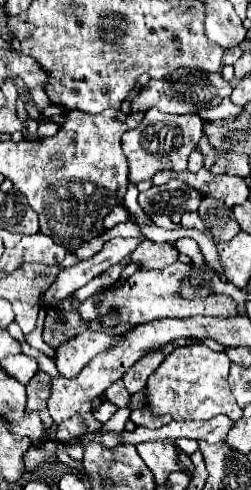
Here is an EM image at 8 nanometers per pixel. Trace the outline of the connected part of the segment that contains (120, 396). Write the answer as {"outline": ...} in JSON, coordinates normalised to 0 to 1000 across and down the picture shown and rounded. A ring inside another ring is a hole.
{"outline":[[[482,773],[458,778],[458,782],[418,798],[418,806],[426,806],[426,818],[442,818],[442,822],[466,827],[466,831],[498,831],[506,818],[514,818],[514,802],[506,802],[506,794],[498,794],[498,786],[490,786]]]}

